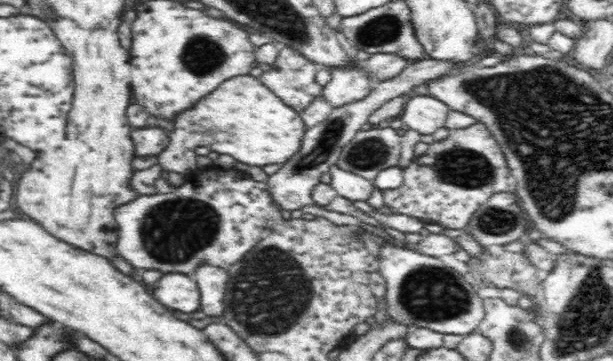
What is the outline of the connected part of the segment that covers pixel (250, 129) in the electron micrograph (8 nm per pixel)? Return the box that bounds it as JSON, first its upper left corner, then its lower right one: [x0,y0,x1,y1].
[157,74,307,175]

